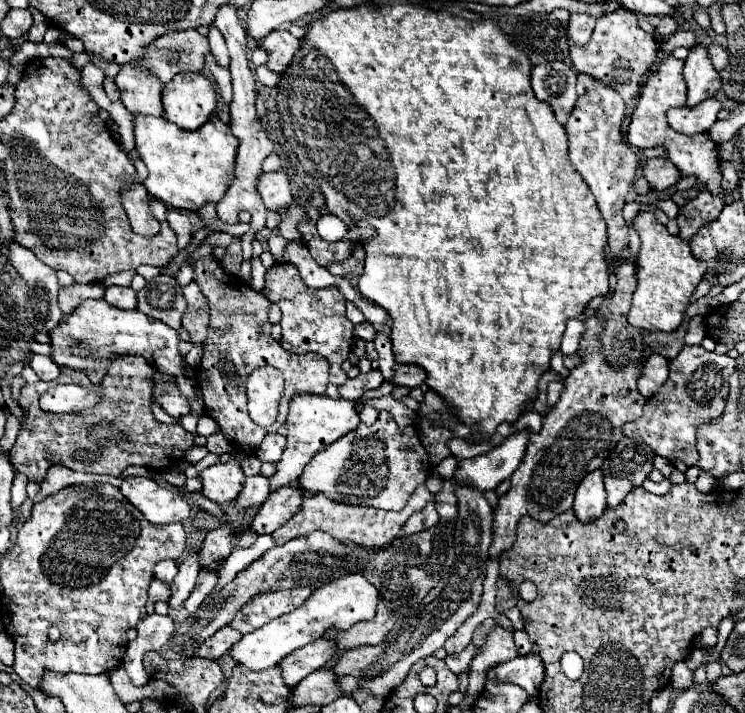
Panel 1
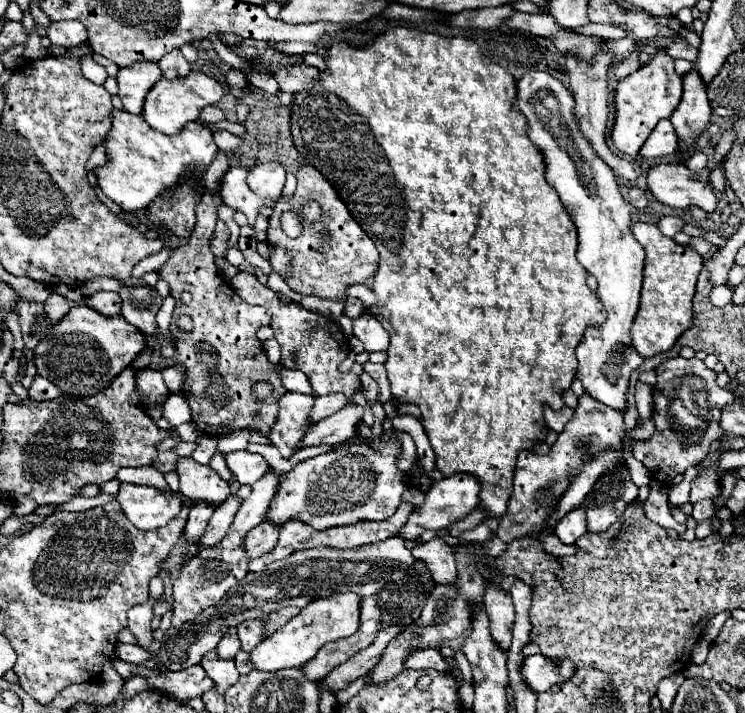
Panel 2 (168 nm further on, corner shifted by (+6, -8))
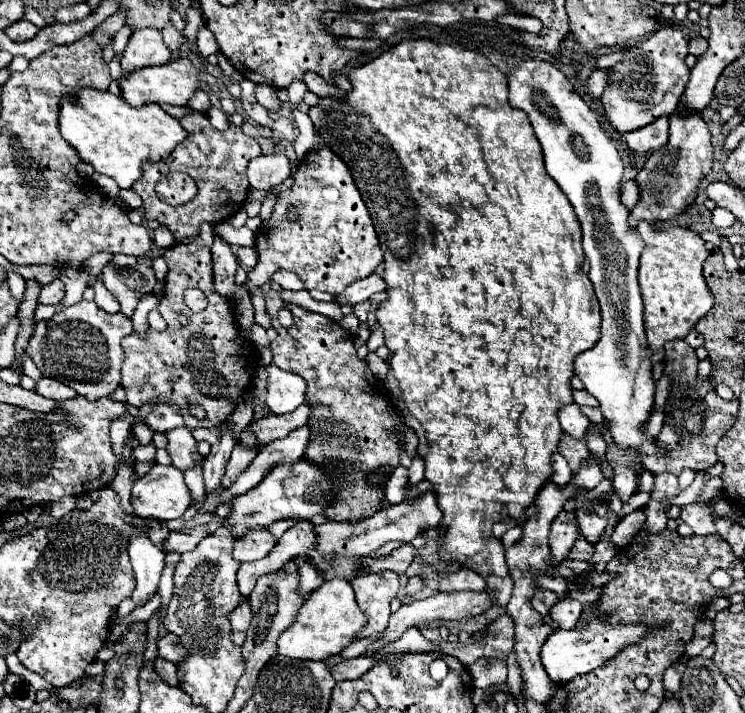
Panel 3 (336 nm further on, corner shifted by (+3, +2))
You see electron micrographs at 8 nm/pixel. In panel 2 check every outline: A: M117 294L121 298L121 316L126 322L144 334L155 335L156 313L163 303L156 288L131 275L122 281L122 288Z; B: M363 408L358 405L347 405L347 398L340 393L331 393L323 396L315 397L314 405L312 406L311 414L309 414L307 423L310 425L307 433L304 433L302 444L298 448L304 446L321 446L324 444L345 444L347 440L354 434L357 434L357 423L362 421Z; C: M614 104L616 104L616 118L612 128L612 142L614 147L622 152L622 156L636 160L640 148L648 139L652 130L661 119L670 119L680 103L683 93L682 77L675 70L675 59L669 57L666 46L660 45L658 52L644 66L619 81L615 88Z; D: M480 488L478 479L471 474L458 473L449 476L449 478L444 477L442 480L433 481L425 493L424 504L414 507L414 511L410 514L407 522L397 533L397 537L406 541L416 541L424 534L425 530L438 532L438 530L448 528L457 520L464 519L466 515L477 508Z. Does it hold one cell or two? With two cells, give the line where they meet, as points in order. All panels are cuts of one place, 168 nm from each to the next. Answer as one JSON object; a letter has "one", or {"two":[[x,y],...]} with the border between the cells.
{"A":"one","B":{"two":[[346,405],[328,415],[310,425]]},"C":"one","D":"one"}

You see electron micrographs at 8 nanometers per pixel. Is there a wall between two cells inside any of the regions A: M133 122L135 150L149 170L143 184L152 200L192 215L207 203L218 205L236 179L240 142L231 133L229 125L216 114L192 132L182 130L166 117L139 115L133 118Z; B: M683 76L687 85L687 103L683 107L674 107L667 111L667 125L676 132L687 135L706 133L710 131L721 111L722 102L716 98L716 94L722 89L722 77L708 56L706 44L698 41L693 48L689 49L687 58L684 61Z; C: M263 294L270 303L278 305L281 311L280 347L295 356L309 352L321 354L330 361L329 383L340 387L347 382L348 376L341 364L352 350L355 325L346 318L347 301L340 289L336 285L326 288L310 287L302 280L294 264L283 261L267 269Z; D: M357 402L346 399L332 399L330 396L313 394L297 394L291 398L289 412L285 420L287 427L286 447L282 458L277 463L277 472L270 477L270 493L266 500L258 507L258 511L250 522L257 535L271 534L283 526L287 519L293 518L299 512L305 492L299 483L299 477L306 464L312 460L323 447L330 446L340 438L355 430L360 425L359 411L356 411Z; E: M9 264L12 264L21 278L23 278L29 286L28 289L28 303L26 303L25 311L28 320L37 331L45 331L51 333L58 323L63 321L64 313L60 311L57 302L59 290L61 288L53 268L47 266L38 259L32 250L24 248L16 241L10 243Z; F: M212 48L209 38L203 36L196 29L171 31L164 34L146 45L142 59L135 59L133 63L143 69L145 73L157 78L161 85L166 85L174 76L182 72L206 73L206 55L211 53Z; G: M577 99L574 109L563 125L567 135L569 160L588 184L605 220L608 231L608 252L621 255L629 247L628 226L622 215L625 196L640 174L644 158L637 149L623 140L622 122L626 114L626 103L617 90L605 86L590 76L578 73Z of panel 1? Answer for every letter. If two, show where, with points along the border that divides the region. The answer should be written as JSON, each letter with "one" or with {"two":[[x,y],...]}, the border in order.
{"A":"one","B":{"two":[[715,95],[706,97],[695,105],[686,106]]},"C":"one","D":{"two":[[298,479],[293,479],[287,484],[279,485],[271,491]]},"E":"one","F":"one","G":"one"}

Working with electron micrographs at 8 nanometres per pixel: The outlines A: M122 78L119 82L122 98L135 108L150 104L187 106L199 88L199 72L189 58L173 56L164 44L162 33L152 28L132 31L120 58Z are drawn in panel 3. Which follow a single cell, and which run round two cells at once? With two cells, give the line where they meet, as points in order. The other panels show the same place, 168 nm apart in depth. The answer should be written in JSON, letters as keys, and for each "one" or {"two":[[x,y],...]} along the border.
{"A":{"two":[[173,56],[164,63],[147,65],[129,74],[122,75]]}}

